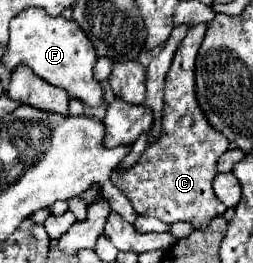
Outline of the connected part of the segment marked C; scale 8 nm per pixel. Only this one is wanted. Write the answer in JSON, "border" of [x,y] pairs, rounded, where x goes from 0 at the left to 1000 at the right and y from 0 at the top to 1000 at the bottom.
{"border":[[[779,91],[755,99],[731,152],[715,160],[715,175],[700,183],[676,259],[660,274],[652,297],[652,403],[644,403],[644,494],[636,494],[636,525],[621,548],[597,548],[573,563],[557,608],[510,639],[502,654],[447,654],[447,692],[462,715],[486,722],[486,738],[502,738],[502,753],[518,760],[526,791],[542,814],[557,821],[613,821],[660,852],[684,844],[747,844],[771,875],[802,875],[818,867],[818,852],[834,844],[834,829],[881,821],[889,814],[889,783],[881,768],[866,768],[842,738],[842,677],[858,662],[850,624],[866,608],[866,593],[881,578],[897,578],[905,540],[897,525],[881,525],[881,510],[858,510],[858,494],[834,494],[810,433],[787,418],[787,395],[771,388],[771,213],[779,190],[802,160],[818,91]]]}

